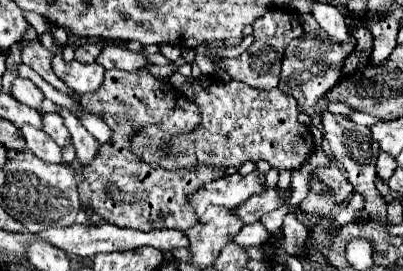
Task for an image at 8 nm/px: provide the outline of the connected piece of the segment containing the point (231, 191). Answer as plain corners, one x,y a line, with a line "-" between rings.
257,169
249,175
233,173
229,177
211,181
207,187
191,195
191,203
195,213
201,217
209,205
221,205
227,209
235,209
245,203
251,195
259,195
265,191
265,175

